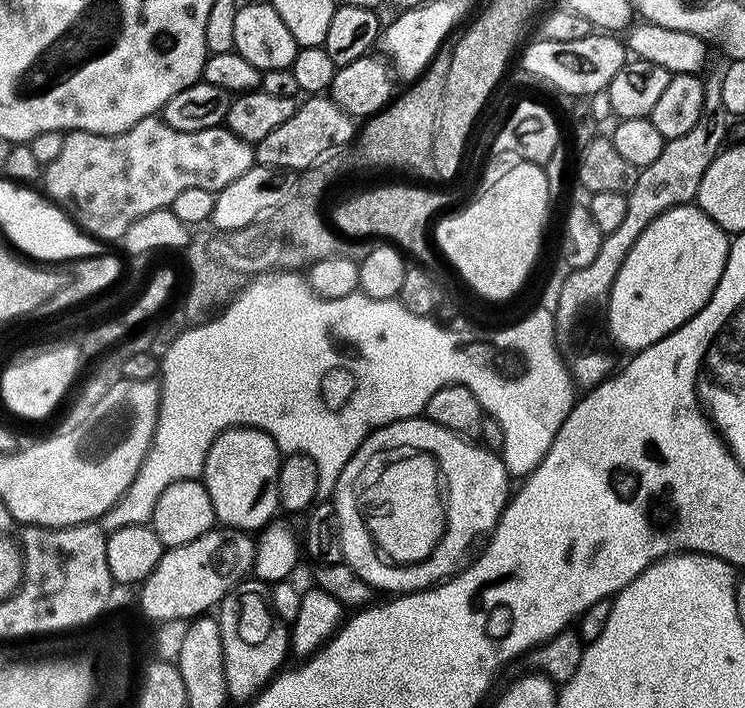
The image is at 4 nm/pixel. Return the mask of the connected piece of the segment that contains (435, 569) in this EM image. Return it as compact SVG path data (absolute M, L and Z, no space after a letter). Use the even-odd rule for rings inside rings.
M427 418L396 420L381 428L375 428L358 446L356 453L346 462L344 469L336 480L334 503L336 505L336 521L340 523L340 545L344 551L343 563L349 564L363 580L374 590L380 588L384 594L403 594L418 592L429 586L435 586L456 575L481 551L482 541L492 535L496 523L500 520L504 507L510 499L510 477L503 459L497 453L484 447L479 442L462 439L458 434L438 426ZM399 444L420 444L421 448L431 449L440 457L444 472L448 470L448 492L452 492L452 508L448 510L448 536L444 536L444 544L440 544L440 552L432 556L432 564L420 564L420 568L412 568L408 576L400 576L400 572L388 572L388 567L379 564L372 557L368 545L368 537L360 528L360 519L355 514L350 502L352 493L352 476L360 476L360 468L364 468L364 460L376 452L376 448L392 448Z

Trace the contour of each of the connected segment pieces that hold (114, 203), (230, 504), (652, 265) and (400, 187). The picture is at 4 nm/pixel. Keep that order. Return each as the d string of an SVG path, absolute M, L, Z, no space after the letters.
M154 115L130 126L128 132L119 132L117 136L99 136L93 132L67 133L58 158L54 158L43 169L42 185L48 199L60 205L89 236L95 236L101 242L120 242L126 230L130 230L138 218L154 210L168 208L174 198L182 194L182 190L210 190L217 193L230 186L234 178L242 178L242 174L253 167L253 145L238 138L227 126L186 134L166 126L164 119Z
M228 428L216 437L204 463L202 483L214 502L214 514L223 527L255 533L278 512L278 470L280 447L257 428Z
M695 203L679 204L658 214L658 218L654 218L654 222L650 222L650 226L642 230L634 246L630 246L630 254L626 254L626 262L622 262L622 270L618 270L618 278L614 278L612 293L608 295L606 328L608 324L608 332L616 339L617 346L625 348L628 354L638 353L666 338L699 314L706 302L710 302L722 278L729 247L729 233L722 231L718 222L714 222L714 218L697 208Z
M380 184L377 188L364 188L346 197L333 210L330 224L341 237L380 236L376 238L391 242L409 257L417 256L424 260L428 256L428 244L430 248L430 225L441 211L439 208L443 200L442 193L419 188L416 184Z

